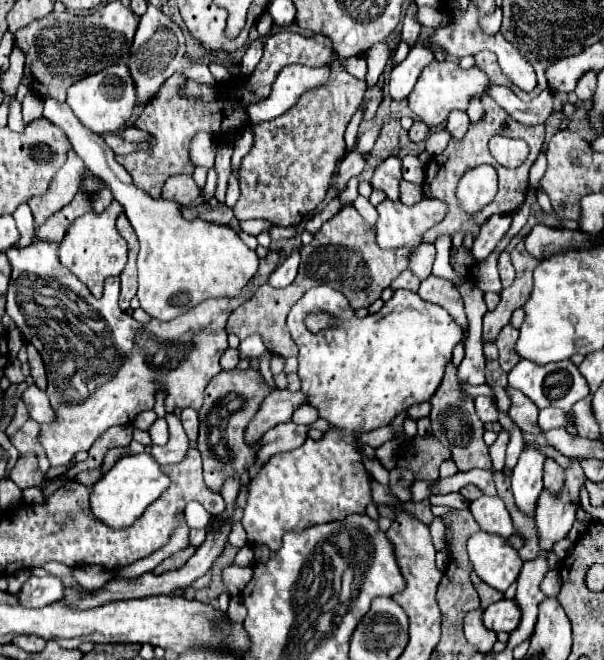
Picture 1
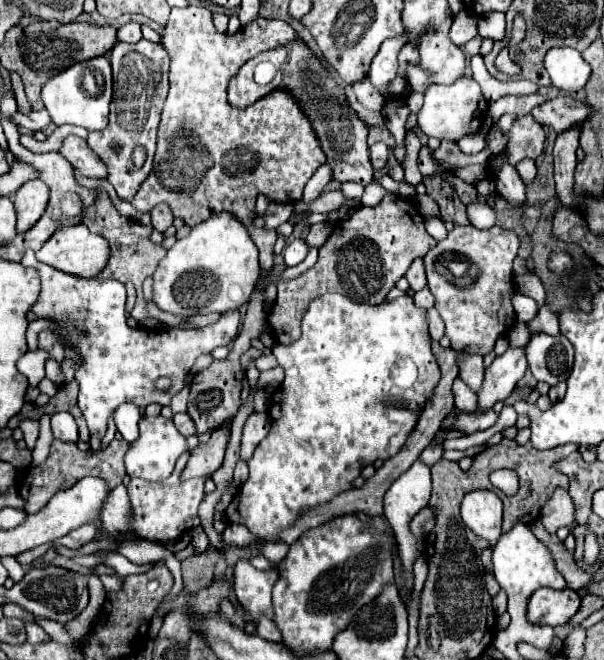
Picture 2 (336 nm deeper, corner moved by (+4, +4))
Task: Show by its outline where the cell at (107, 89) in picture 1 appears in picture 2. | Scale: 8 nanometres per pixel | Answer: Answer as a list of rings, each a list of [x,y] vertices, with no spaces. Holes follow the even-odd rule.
[[[93,57],[71,65],[71,69],[51,77],[41,89],[45,109],[55,125],[79,125],[87,131],[103,131],[107,127],[111,93],[111,65],[107,57]]]

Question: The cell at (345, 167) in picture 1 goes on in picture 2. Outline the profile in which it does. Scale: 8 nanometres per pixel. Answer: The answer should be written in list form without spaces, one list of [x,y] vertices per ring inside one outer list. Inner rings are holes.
[[[405,32],[393,39],[387,39],[381,45],[379,53],[375,55],[375,61],[371,63],[371,71],[369,71],[369,79],[377,89],[383,89],[391,79],[397,77],[397,67],[399,67],[397,53],[407,43],[407,32]]]

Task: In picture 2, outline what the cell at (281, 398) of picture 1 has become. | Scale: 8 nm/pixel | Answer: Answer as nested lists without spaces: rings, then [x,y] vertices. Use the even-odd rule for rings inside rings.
[[[221,427],[215,429],[207,441],[199,443],[199,447],[191,451],[191,457],[183,469],[183,479],[211,477],[223,465],[227,435],[229,427]]]

